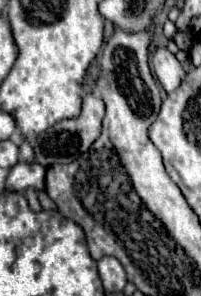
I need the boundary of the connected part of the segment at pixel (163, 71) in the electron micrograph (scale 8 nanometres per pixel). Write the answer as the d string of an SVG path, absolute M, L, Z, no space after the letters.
M158 48L154 58L154 72L156 72L156 78L160 80L162 88L166 92L172 92L176 90L176 86L180 86L180 82L184 80L184 70L180 66L180 62L176 60L174 54L170 54L166 48Z

